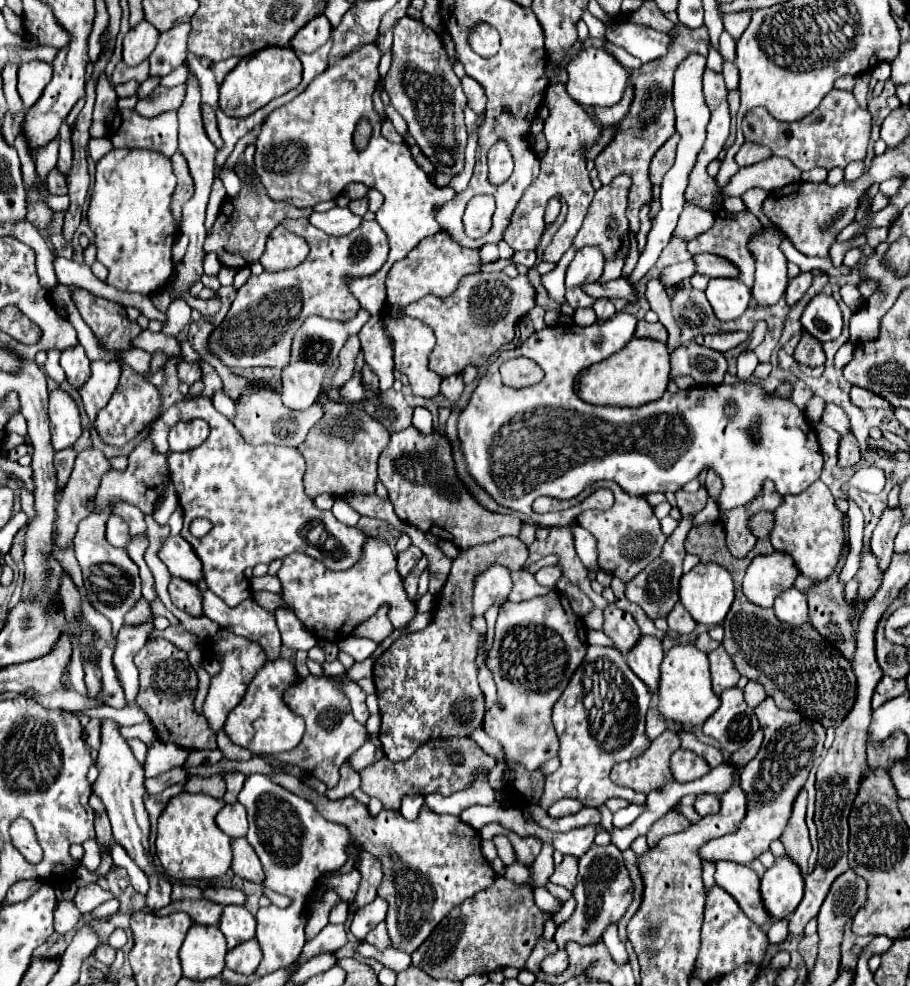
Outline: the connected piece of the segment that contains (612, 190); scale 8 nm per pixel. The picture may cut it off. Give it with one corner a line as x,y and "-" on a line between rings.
622,172
618,174
608,186
602,186
588,210
588,216
584,220
582,230
578,232
578,236
574,238
576,248
584,248
584,246
600,246
600,250
604,250
604,256
610,258
618,248
620,248
620,236
628,230
628,218
626,218
626,204
628,204
628,190
630,190
632,178
630,174

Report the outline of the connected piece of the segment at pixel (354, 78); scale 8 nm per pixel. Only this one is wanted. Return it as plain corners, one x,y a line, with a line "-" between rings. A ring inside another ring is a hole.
366,44
328,66
302,94
266,116
256,138
254,154
254,172
266,194
276,202
286,202
296,208
314,206
316,202
338,198
350,182
362,182
384,194
384,204
375,213
375,220
390,242
388,260
372,278
360,278
350,284
350,292
360,306
374,316
380,314
380,306
384,306
384,280
392,264
404,258
422,238
440,230
440,224
434,220
434,210
456,194
452,188
438,188
414,162
406,144
392,144
380,134
384,120
374,110
372,102
380,76
378,62
380,48
376,44
-
364,116
372,122
374,132
368,148
356,152
352,134
358,120

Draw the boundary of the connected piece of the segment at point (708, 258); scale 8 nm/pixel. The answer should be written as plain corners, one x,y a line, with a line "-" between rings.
694,254
692,256
694,264
696,264
696,272
704,274
708,278
738,278
736,274
736,266
732,266
732,262
728,262
726,258
714,256
714,254

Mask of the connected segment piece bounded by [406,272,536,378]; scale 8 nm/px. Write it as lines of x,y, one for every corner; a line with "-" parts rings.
488,272
488,280
484,274
470,274
460,282
452,298
426,296
408,306
406,314
424,320
434,330
438,342
430,354
430,368
446,378
460,374
468,364
476,368
486,364
496,350
514,340
518,318
530,312
534,304
536,290
526,276
510,278
504,272

